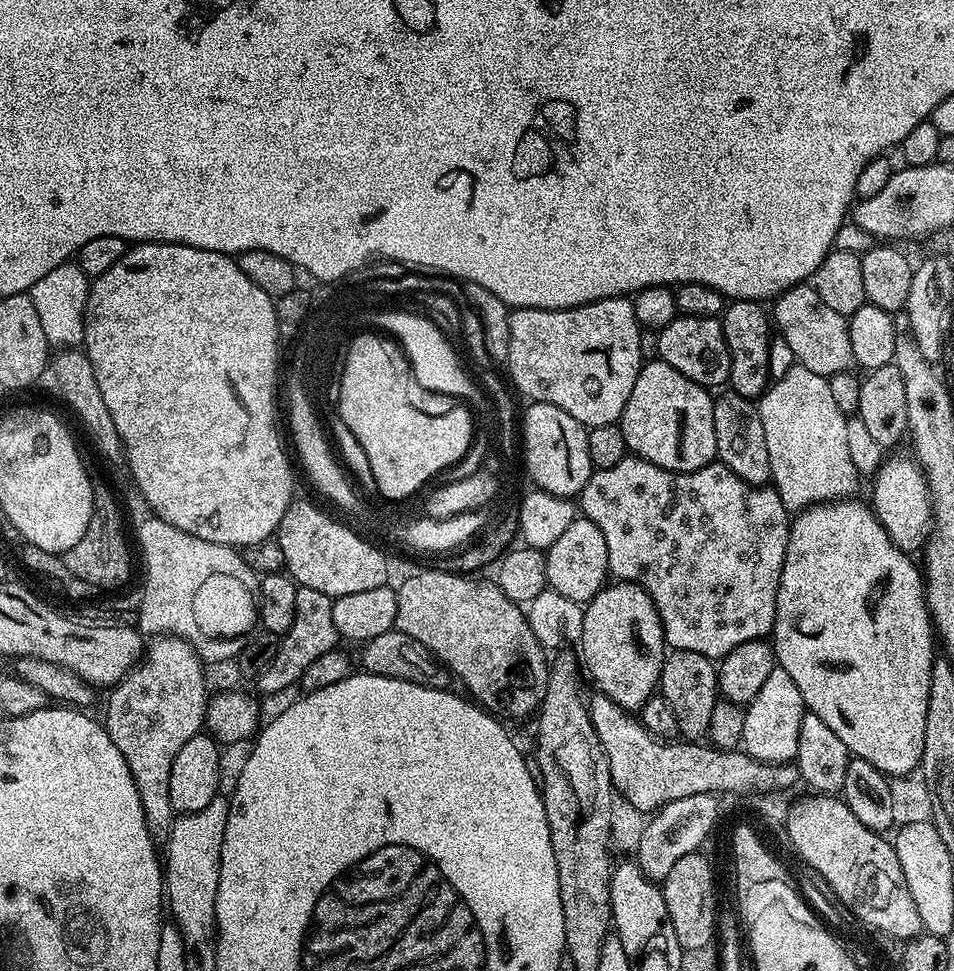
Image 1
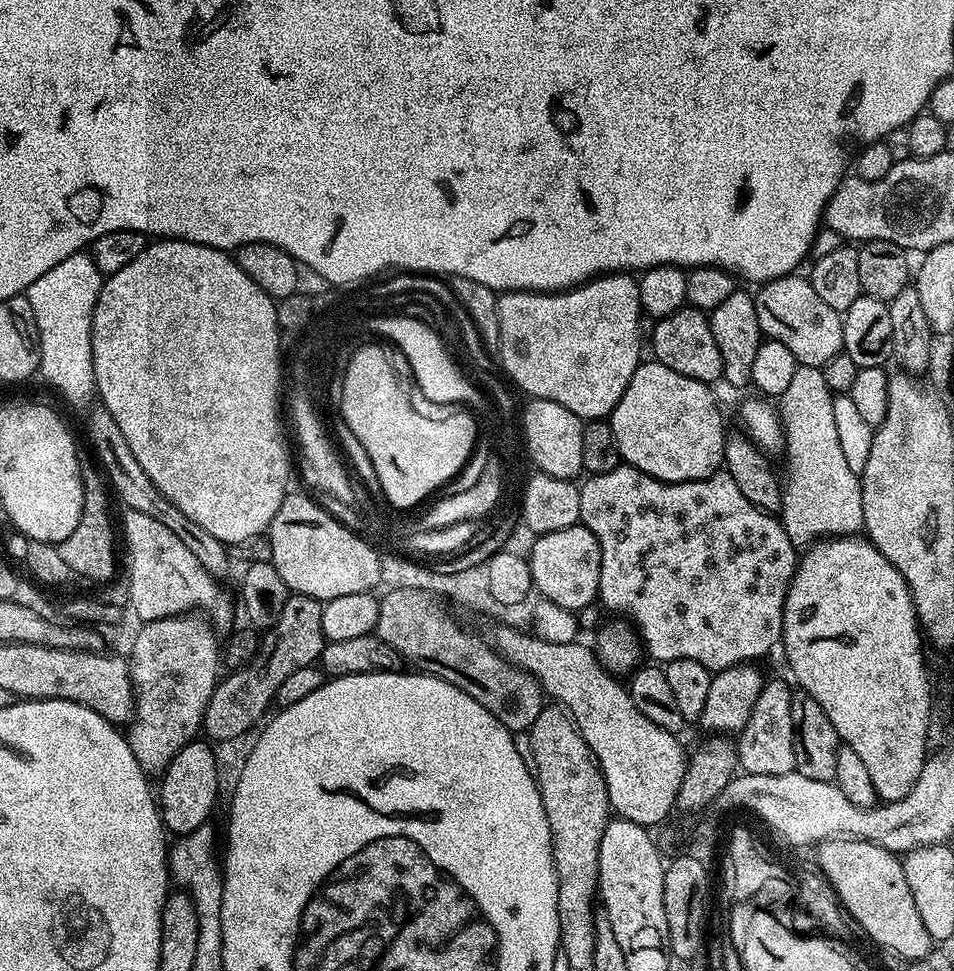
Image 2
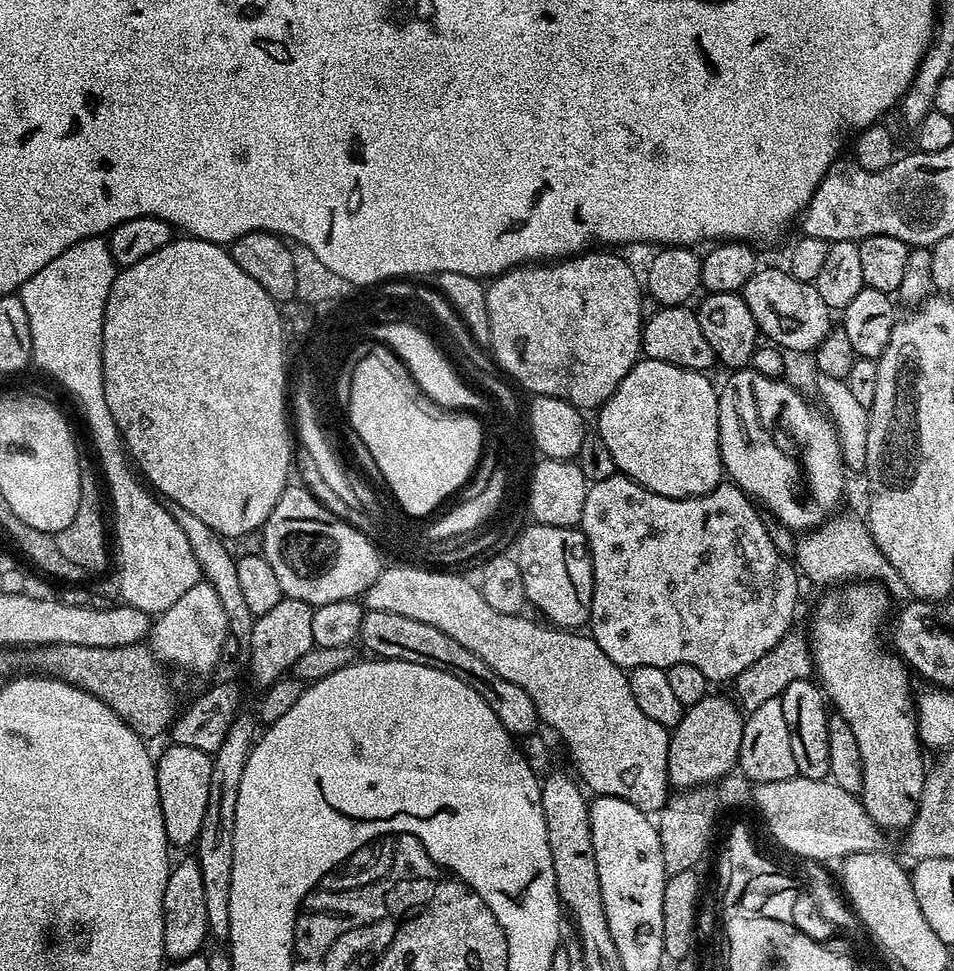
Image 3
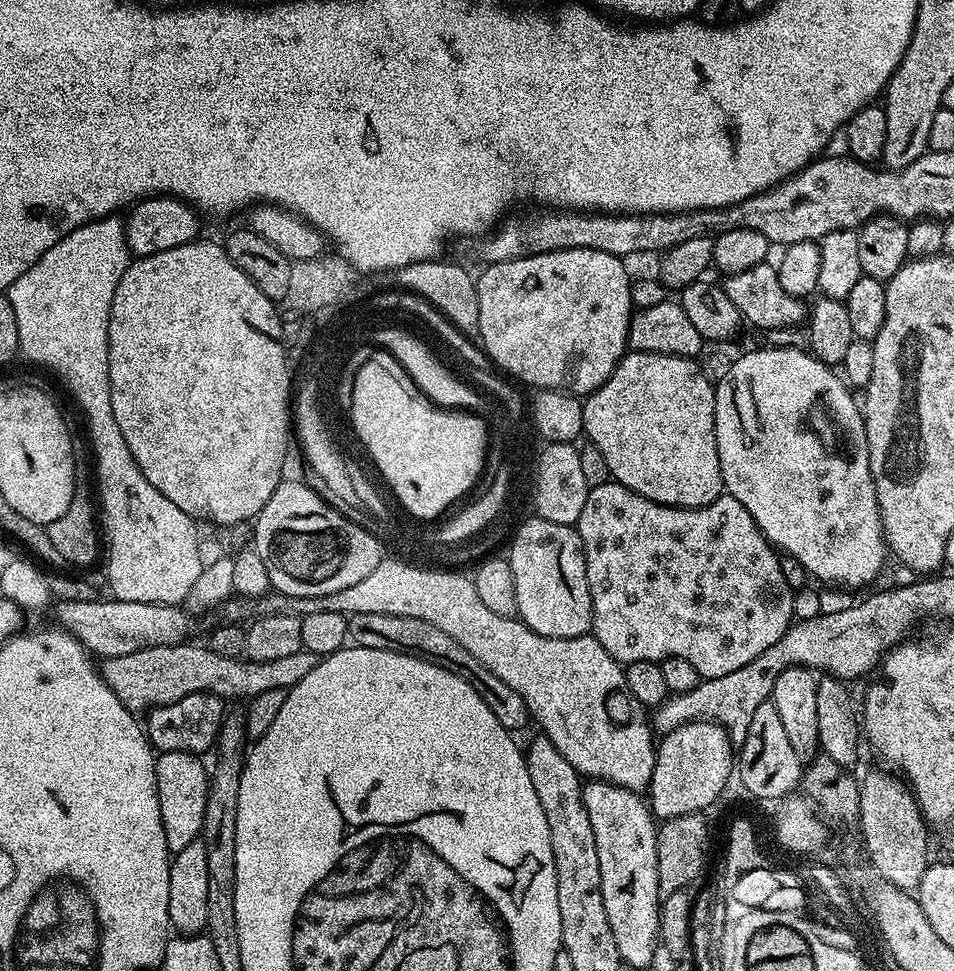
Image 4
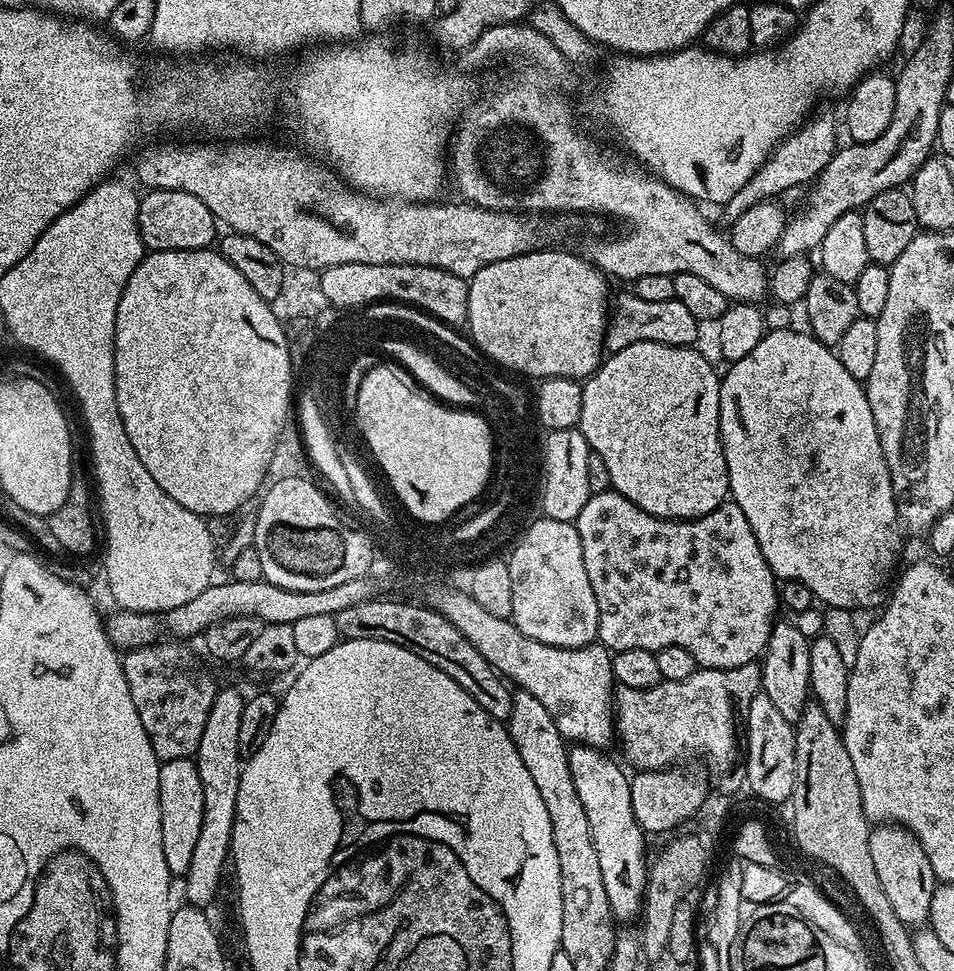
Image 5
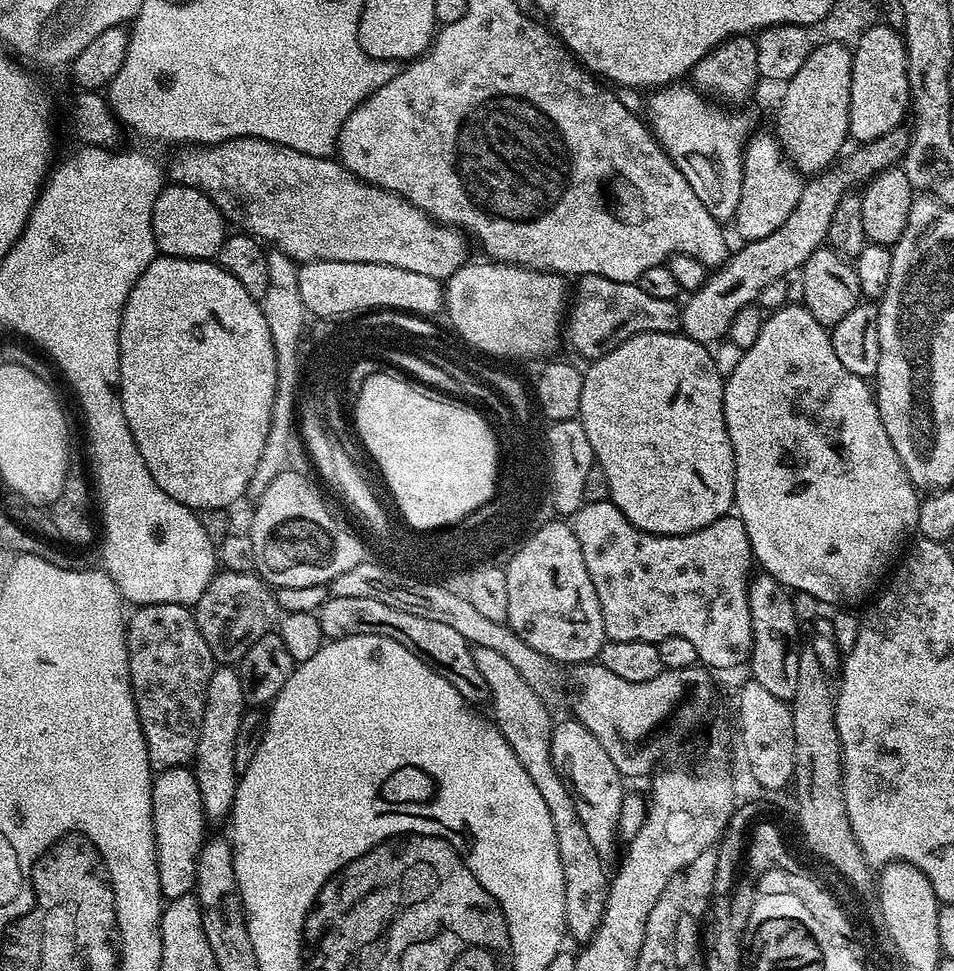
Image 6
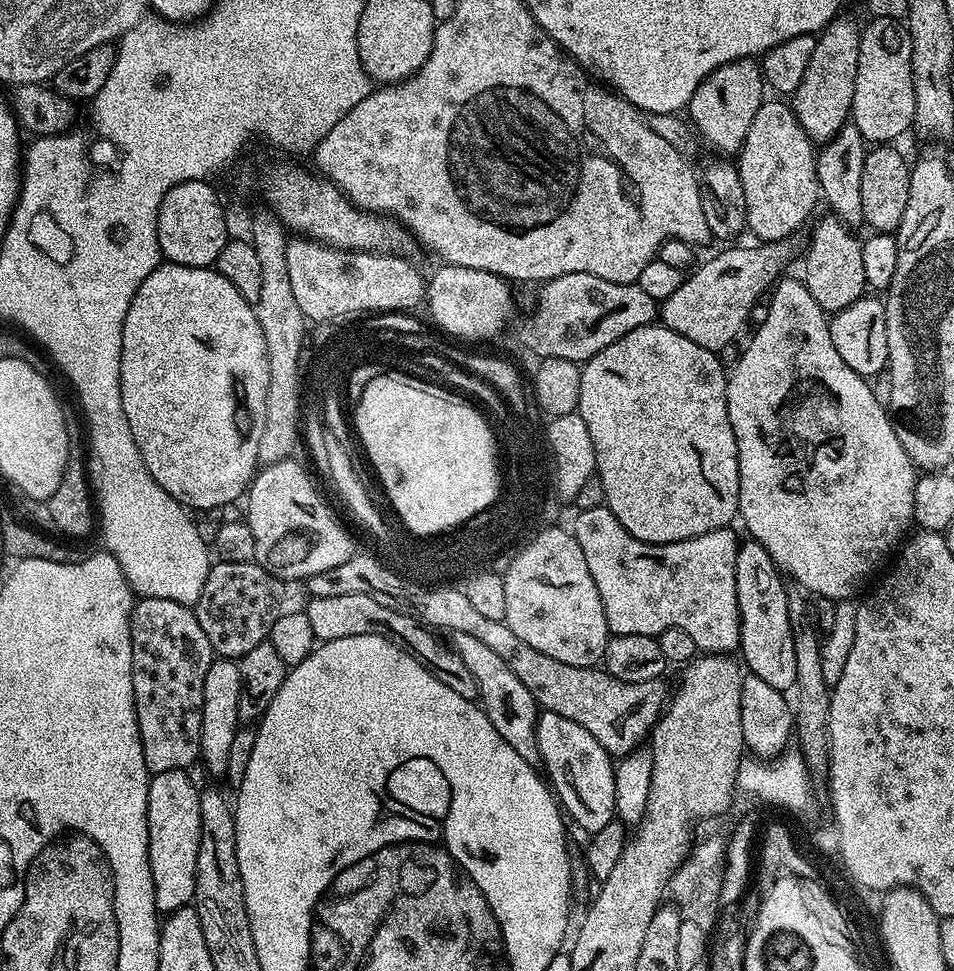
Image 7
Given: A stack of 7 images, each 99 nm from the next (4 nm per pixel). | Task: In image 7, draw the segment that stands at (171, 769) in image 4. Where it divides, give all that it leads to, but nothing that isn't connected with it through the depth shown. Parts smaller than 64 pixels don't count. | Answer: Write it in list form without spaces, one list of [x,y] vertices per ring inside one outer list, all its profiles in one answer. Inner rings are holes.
[[[187,771],[158,772],[148,781],[146,811],[148,814],[148,857],[154,878],[154,898],[156,911],[171,914],[180,908],[187,908],[196,898],[196,867],[198,866],[198,846],[200,845],[200,793]]]

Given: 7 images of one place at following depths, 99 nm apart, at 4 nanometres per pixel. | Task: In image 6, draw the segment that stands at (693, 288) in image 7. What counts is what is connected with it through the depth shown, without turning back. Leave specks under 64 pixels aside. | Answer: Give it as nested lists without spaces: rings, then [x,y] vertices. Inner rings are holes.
[[[907,127],[895,128],[882,138],[856,146],[852,153],[849,151],[839,162],[813,175],[805,183],[802,198],[798,200],[798,206],[794,206],[794,214],[790,214],[790,218],[786,218],[786,222],[782,222],[782,226],[778,226],[774,234],[741,243],[741,248],[737,252],[733,251],[700,287],[687,293],[688,301],[683,301],[680,310],[683,335],[705,346],[711,345],[711,340],[722,339],[727,334],[728,327],[735,322],[736,315],[747,304],[755,305],[766,286],[775,280],[785,279],[787,272],[795,273],[803,269],[806,258],[810,258],[810,254],[814,254],[814,250],[821,248],[827,241],[828,227],[834,218],[834,210],[838,210],[838,202],[842,202],[849,190],[855,189],[852,188],[855,184],[863,186],[879,172],[897,167],[904,159],[909,137]]]

